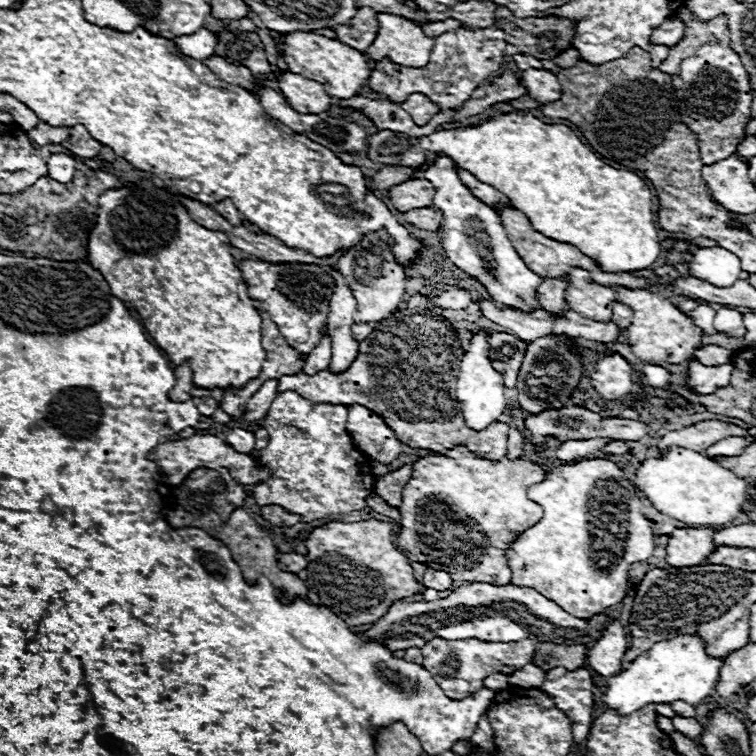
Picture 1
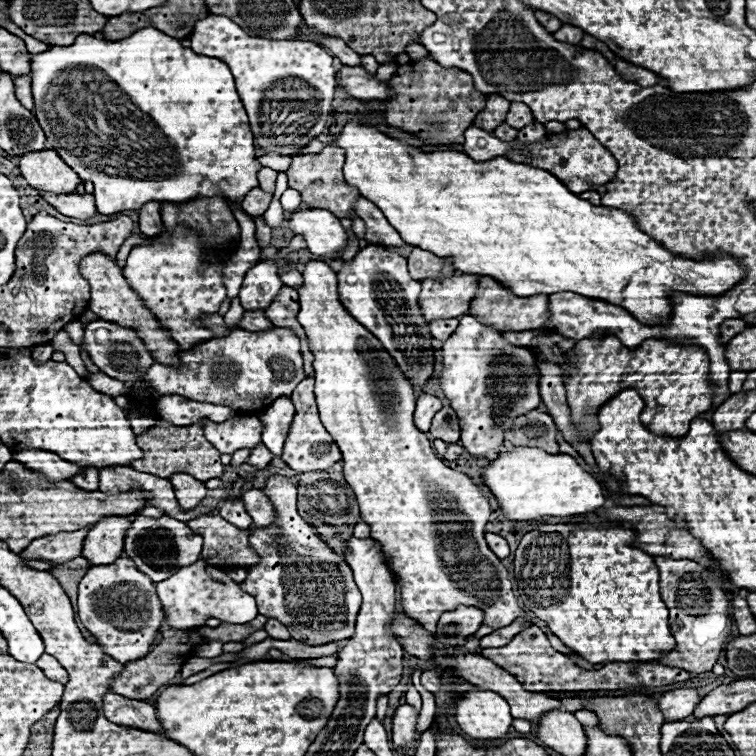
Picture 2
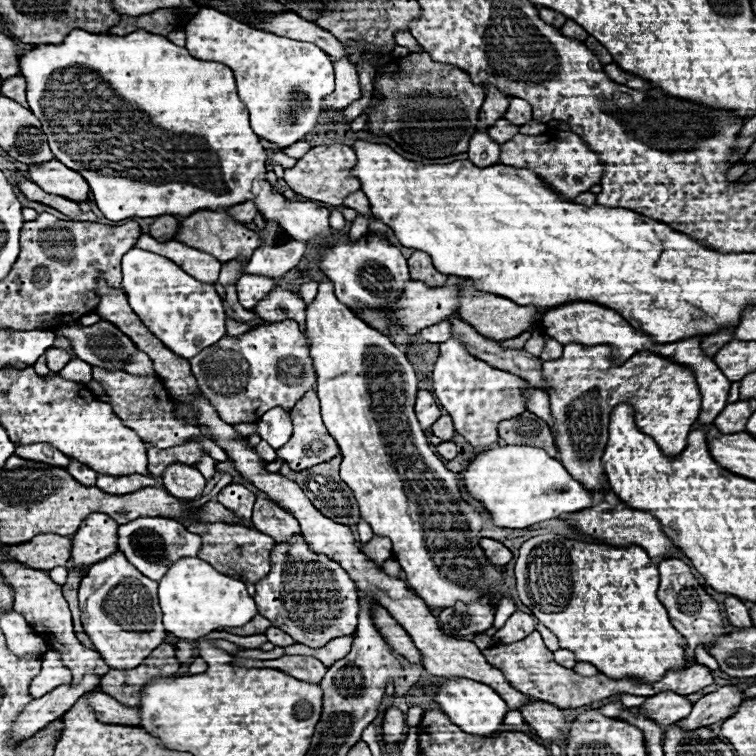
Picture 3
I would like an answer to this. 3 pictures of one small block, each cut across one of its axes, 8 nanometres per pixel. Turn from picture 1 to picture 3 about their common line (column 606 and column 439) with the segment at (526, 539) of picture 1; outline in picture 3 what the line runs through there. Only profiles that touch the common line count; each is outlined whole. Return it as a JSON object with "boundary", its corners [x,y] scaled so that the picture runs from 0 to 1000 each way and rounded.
{"boundary":[[[434,368],[423,370],[421,392],[405,407],[405,444],[410,450],[410,471],[421,495],[418,519],[426,534],[426,553],[452,598],[450,630],[468,651],[476,680],[492,696],[495,706],[519,714],[521,738],[537,757],[540,775],[561,791],[569,804],[595,804],[606,794],[627,796],[643,783],[648,783],[653,796],[659,796],[661,791],[656,786],[661,783],[664,757],[643,741],[635,725],[632,704],[638,698],[638,683],[614,664],[606,630],[590,622],[587,611],[571,598],[566,579],[550,556],[548,529],[553,503],[537,468],[529,466],[516,447],[489,434],[460,405],[447,399]]]}

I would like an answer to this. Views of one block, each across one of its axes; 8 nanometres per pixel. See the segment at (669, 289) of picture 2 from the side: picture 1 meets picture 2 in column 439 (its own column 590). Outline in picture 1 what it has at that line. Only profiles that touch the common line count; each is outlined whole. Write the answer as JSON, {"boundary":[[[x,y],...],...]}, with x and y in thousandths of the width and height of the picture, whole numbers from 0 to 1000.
{"boundary":[[[651,148],[646,159],[577,172],[569,180],[556,183],[556,196],[566,201],[585,201],[601,212],[606,222],[616,222],[624,233],[632,233],[640,243],[659,249],[680,267],[680,275],[693,280],[704,294],[704,302],[728,312],[759,323],[775,339],[783,339],[802,360],[836,360],[857,354],[873,339],[870,304],[865,299],[862,262],[865,257],[854,241],[833,225],[815,225],[799,217],[770,185],[746,164],[720,164],[701,148]]]}

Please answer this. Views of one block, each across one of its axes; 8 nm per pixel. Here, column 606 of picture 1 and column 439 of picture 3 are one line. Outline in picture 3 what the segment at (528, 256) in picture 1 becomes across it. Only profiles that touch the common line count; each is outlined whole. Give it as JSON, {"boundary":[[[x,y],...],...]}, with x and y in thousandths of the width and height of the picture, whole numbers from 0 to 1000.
{"boundary":[[[548,333],[540,344],[542,352],[542,368],[561,373],[563,378],[585,378],[590,373],[590,362],[582,362],[574,352],[569,339],[563,339],[561,333]]]}

